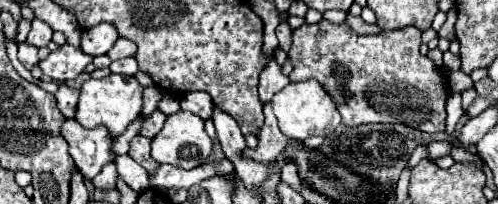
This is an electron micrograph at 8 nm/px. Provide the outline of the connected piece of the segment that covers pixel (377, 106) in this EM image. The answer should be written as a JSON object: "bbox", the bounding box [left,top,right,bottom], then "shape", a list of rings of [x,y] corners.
{"bbox":[289,19,447,133],"shape":[[[321,19],[315,25],[301,25],[293,31],[293,45],[289,59],[293,61],[291,81],[317,79],[325,91],[333,97],[343,123],[349,127],[365,123],[403,123],[425,133],[445,131],[445,101],[447,101],[447,75],[425,55],[419,53],[421,31],[415,27],[405,27],[397,31],[381,31],[375,35],[355,33],[347,21],[335,25]]]}

